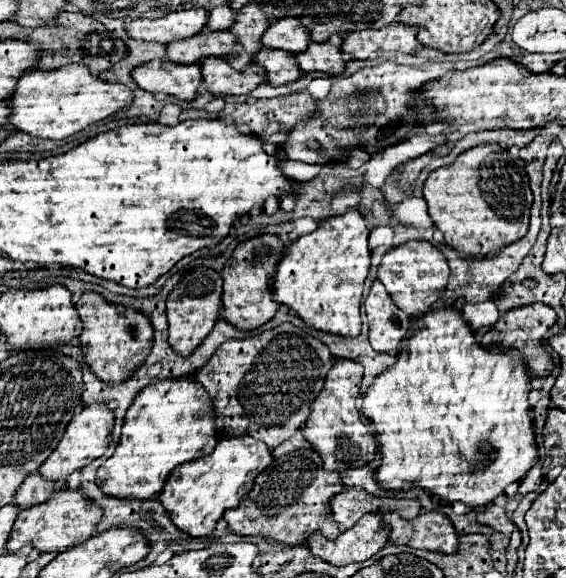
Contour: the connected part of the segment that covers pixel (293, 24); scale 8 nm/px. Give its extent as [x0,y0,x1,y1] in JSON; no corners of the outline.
[261,17,309,53]

